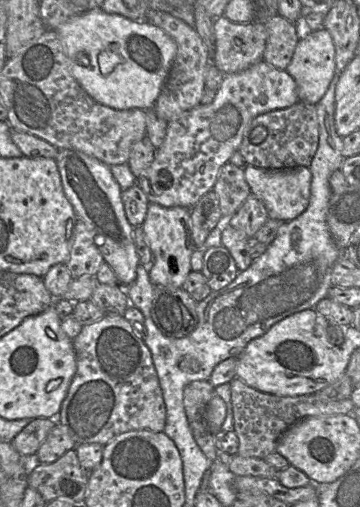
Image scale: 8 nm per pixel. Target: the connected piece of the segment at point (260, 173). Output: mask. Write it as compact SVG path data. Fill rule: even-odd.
M252 165L244 167L245 179L254 194L265 205L269 218L287 222L302 214L308 207L311 195L312 174L309 167L290 169L260 169Z

